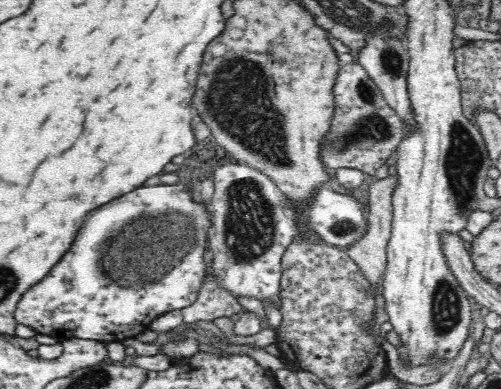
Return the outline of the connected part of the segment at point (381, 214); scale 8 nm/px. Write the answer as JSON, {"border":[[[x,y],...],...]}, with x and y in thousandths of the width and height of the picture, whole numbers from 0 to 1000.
{"border":[[[774,450],[766,460],[739,460],[733,470],[733,486],[727,488],[723,506],[735,512],[735,545],[731,555],[731,602],[707,622],[703,632],[691,635],[695,661],[723,692],[727,712],[743,730],[760,730],[770,699],[770,627],[778,617],[782,566],[784,566],[784,530],[782,496],[792,476],[792,450]]]}

